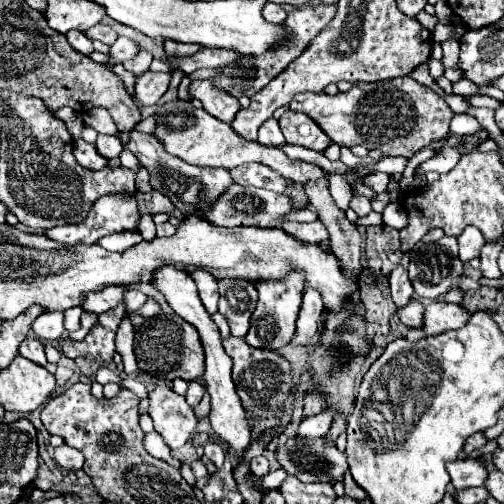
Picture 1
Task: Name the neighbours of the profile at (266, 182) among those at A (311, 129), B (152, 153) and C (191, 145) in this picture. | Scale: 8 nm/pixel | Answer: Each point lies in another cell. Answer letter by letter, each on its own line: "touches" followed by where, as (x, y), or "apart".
A: apart
B: touches (231, 176)
C: touches (268, 167)

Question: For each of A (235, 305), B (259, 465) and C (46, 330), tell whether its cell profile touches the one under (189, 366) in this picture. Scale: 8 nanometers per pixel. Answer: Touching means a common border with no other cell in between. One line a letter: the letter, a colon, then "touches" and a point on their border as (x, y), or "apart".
A: apart
B: apart
C: apart

